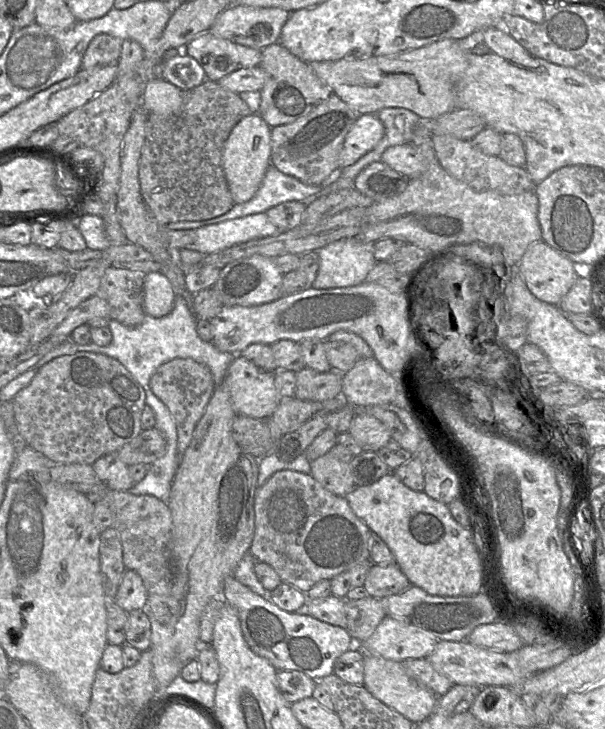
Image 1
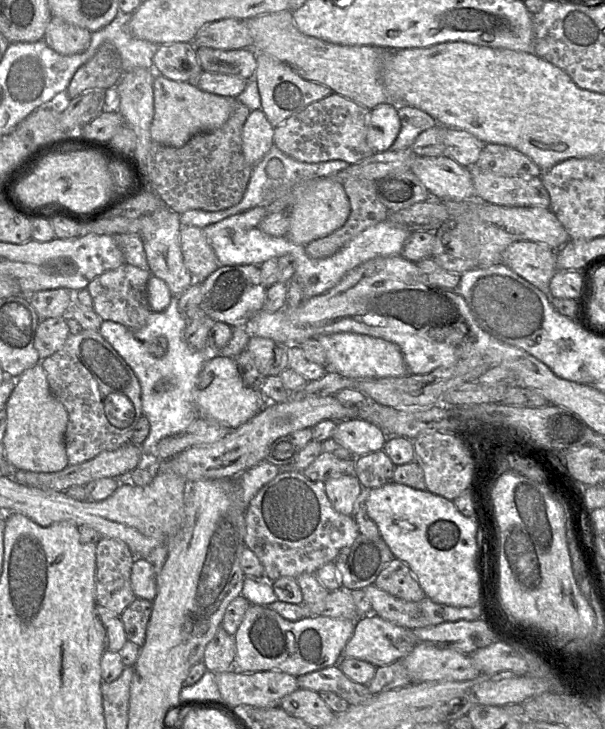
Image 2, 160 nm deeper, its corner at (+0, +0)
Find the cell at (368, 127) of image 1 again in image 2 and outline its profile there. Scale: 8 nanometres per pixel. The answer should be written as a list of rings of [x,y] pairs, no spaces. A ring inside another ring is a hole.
[[[386,102],[370,110],[367,128],[367,144],[374,153],[391,148],[401,128],[396,103]]]

